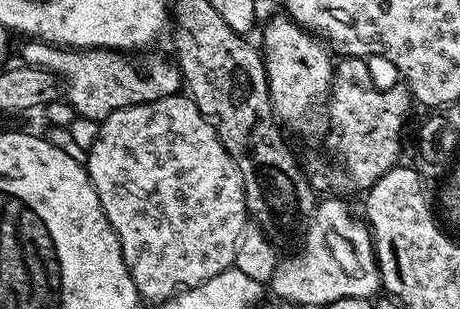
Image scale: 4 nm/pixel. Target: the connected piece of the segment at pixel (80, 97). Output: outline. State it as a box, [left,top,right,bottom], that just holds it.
[27,39,183,123]

